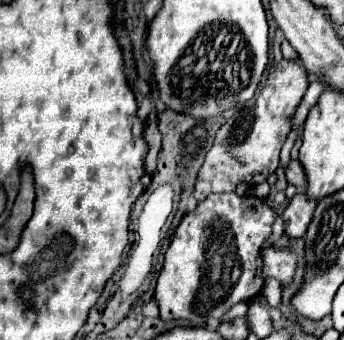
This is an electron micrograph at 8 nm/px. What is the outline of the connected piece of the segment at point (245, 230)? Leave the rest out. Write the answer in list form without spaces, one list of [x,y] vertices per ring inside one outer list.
[[[210,194],[198,202],[196,210],[186,214],[178,224],[170,246],[164,254],[164,264],[156,280],[154,298],[160,308],[162,320],[182,318],[194,324],[204,324],[208,318],[222,318],[240,300],[252,300],[260,294],[264,280],[260,278],[260,250],[266,238],[272,234],[274,208],[256,196],[230,194]]]

